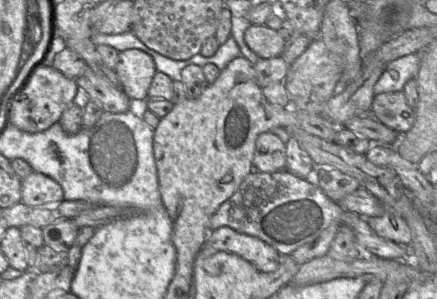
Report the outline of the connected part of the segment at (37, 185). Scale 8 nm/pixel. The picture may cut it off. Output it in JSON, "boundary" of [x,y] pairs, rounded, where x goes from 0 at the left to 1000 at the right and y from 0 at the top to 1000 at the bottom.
{"boundary":[[[76,572],[48,609],[48,676],[69,692],[130,682],[146,669],[142,625],[119,595]]]}

